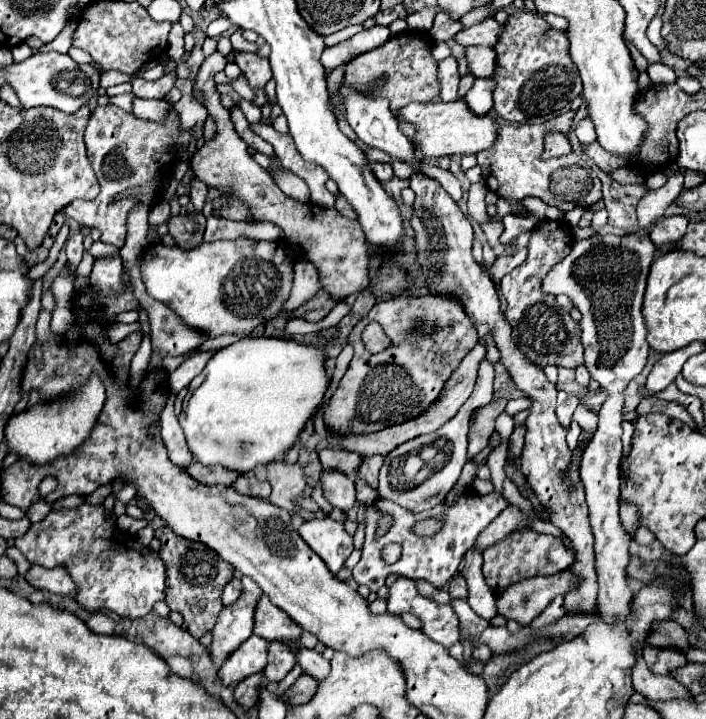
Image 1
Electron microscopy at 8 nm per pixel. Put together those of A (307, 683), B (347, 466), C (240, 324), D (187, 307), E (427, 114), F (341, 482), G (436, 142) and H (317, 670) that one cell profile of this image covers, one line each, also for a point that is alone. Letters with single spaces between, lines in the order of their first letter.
A
B
C D
E G
F
H

